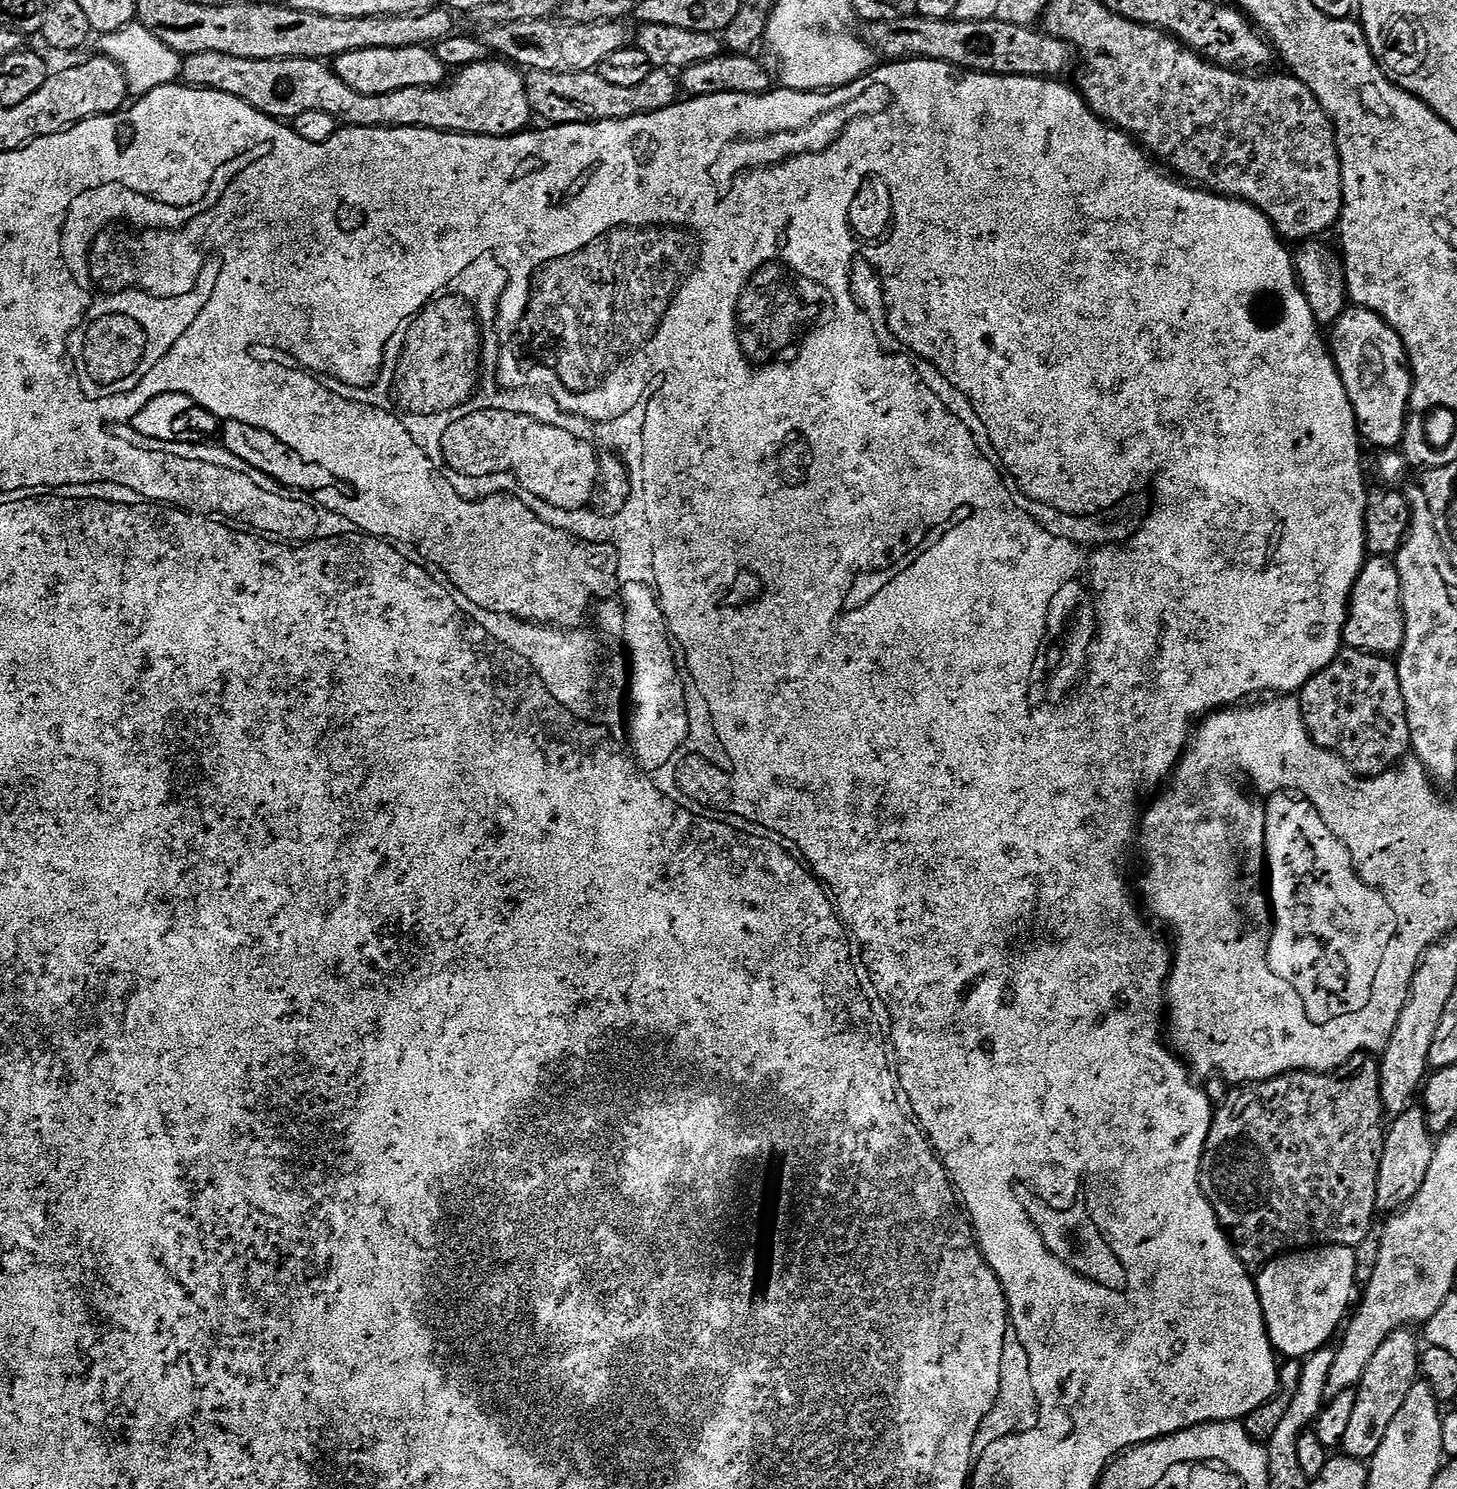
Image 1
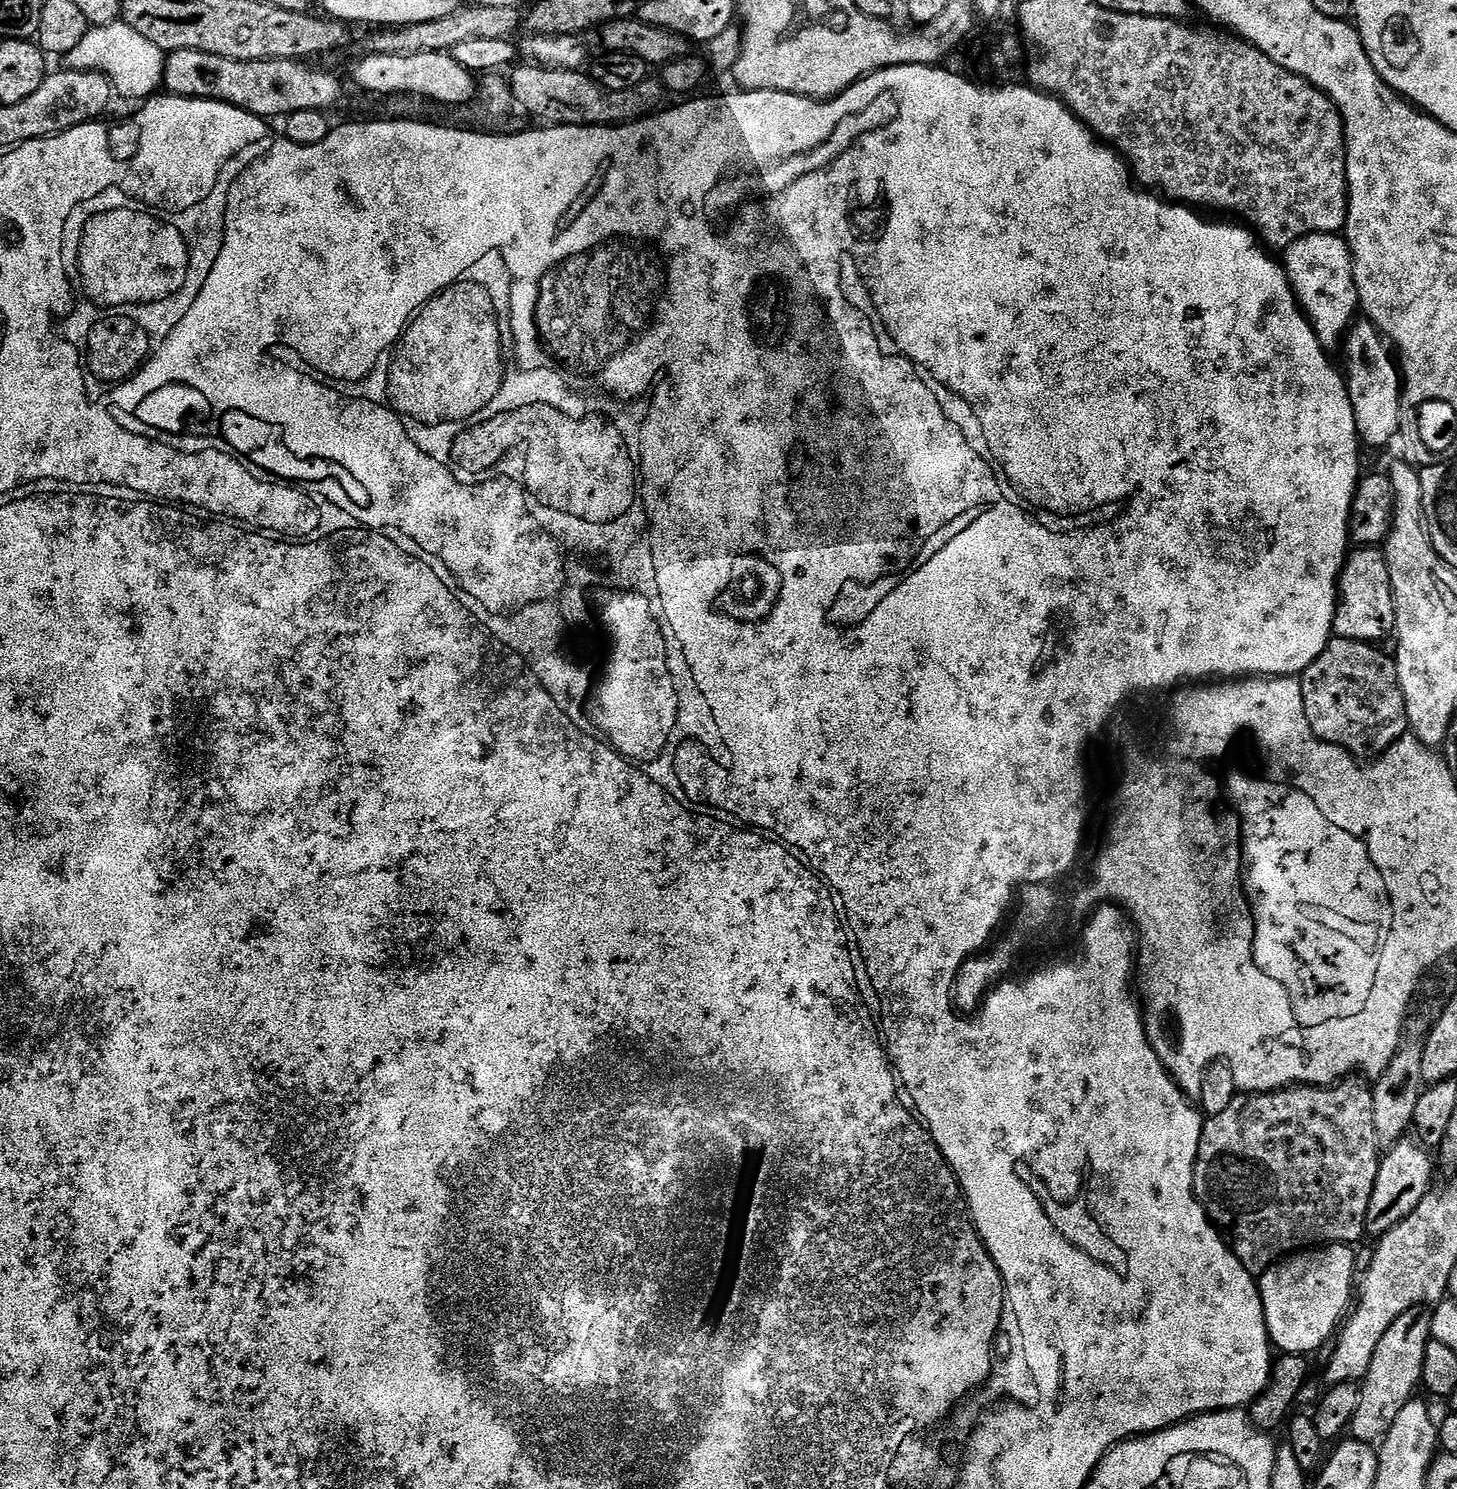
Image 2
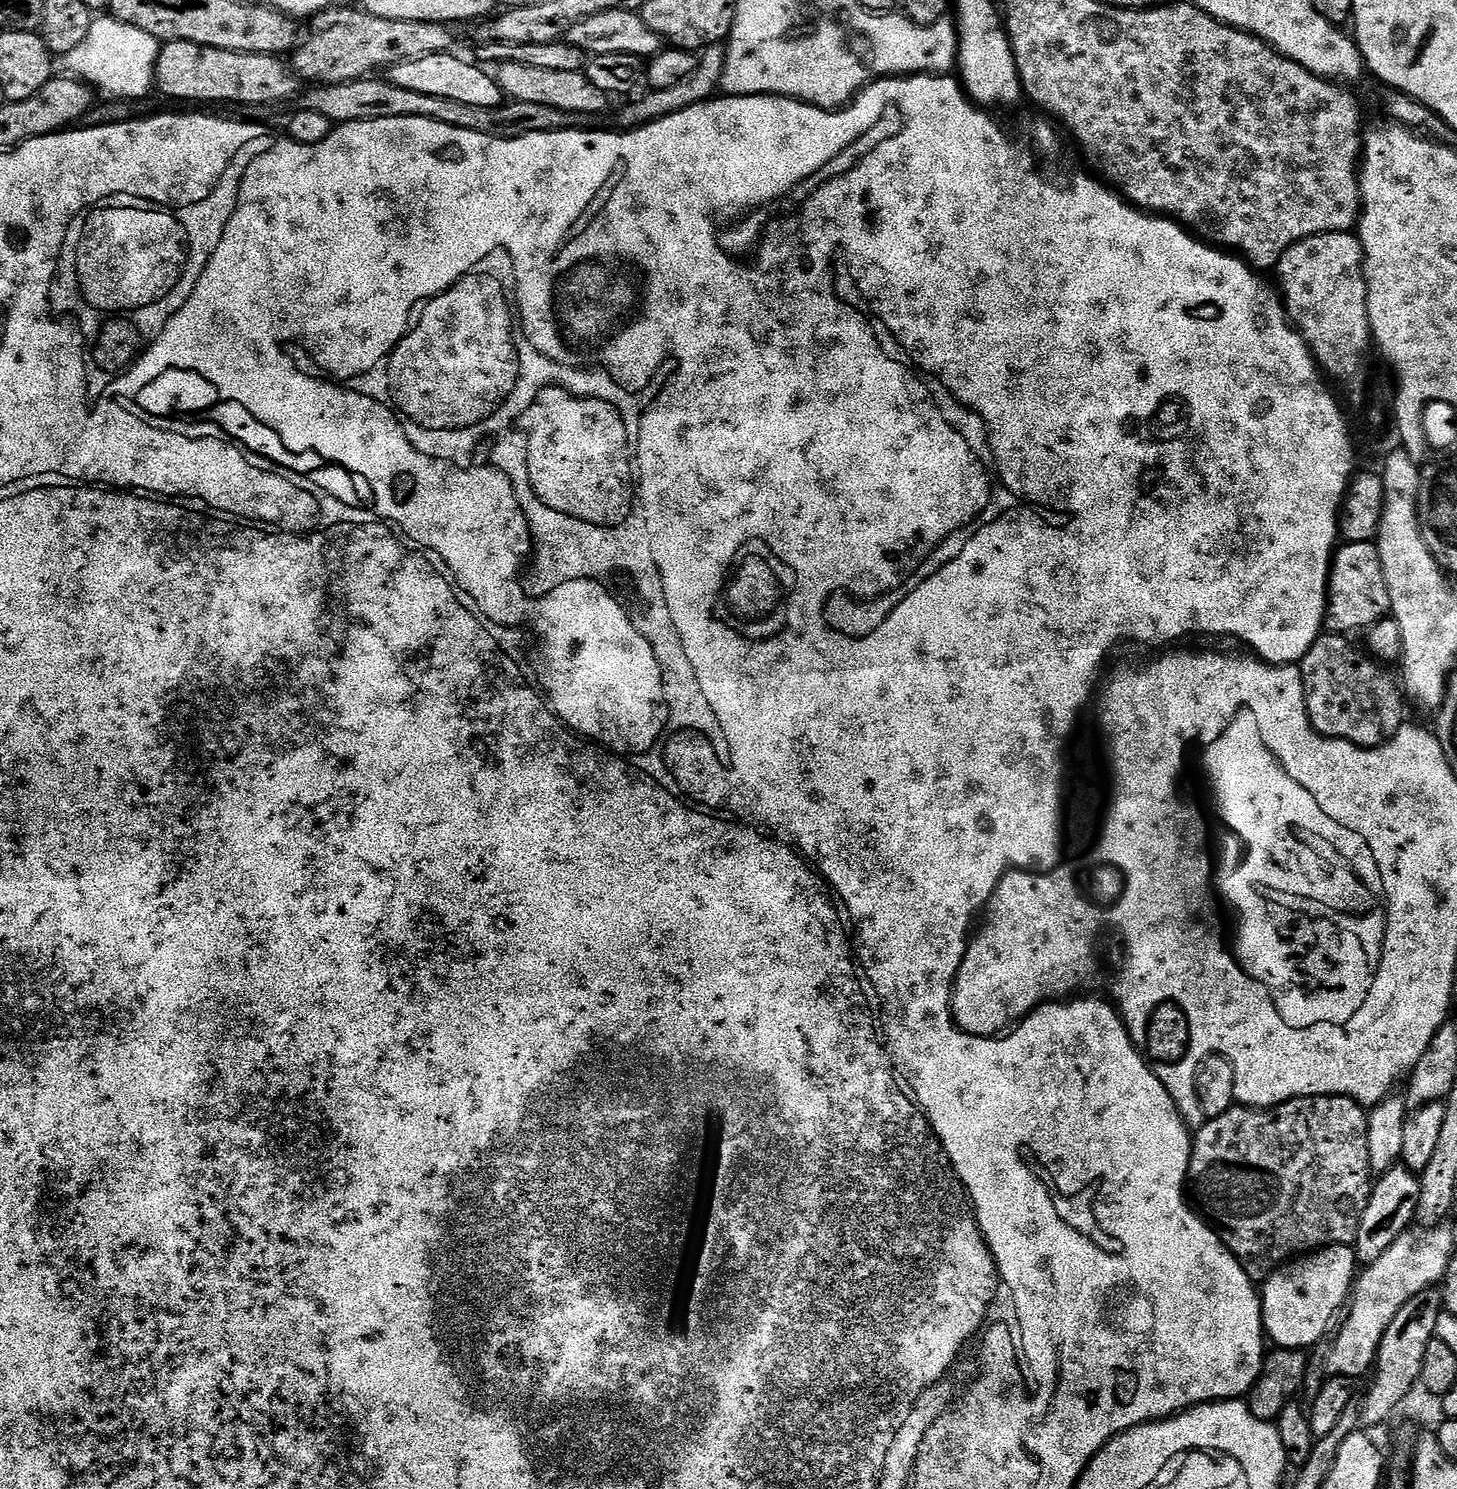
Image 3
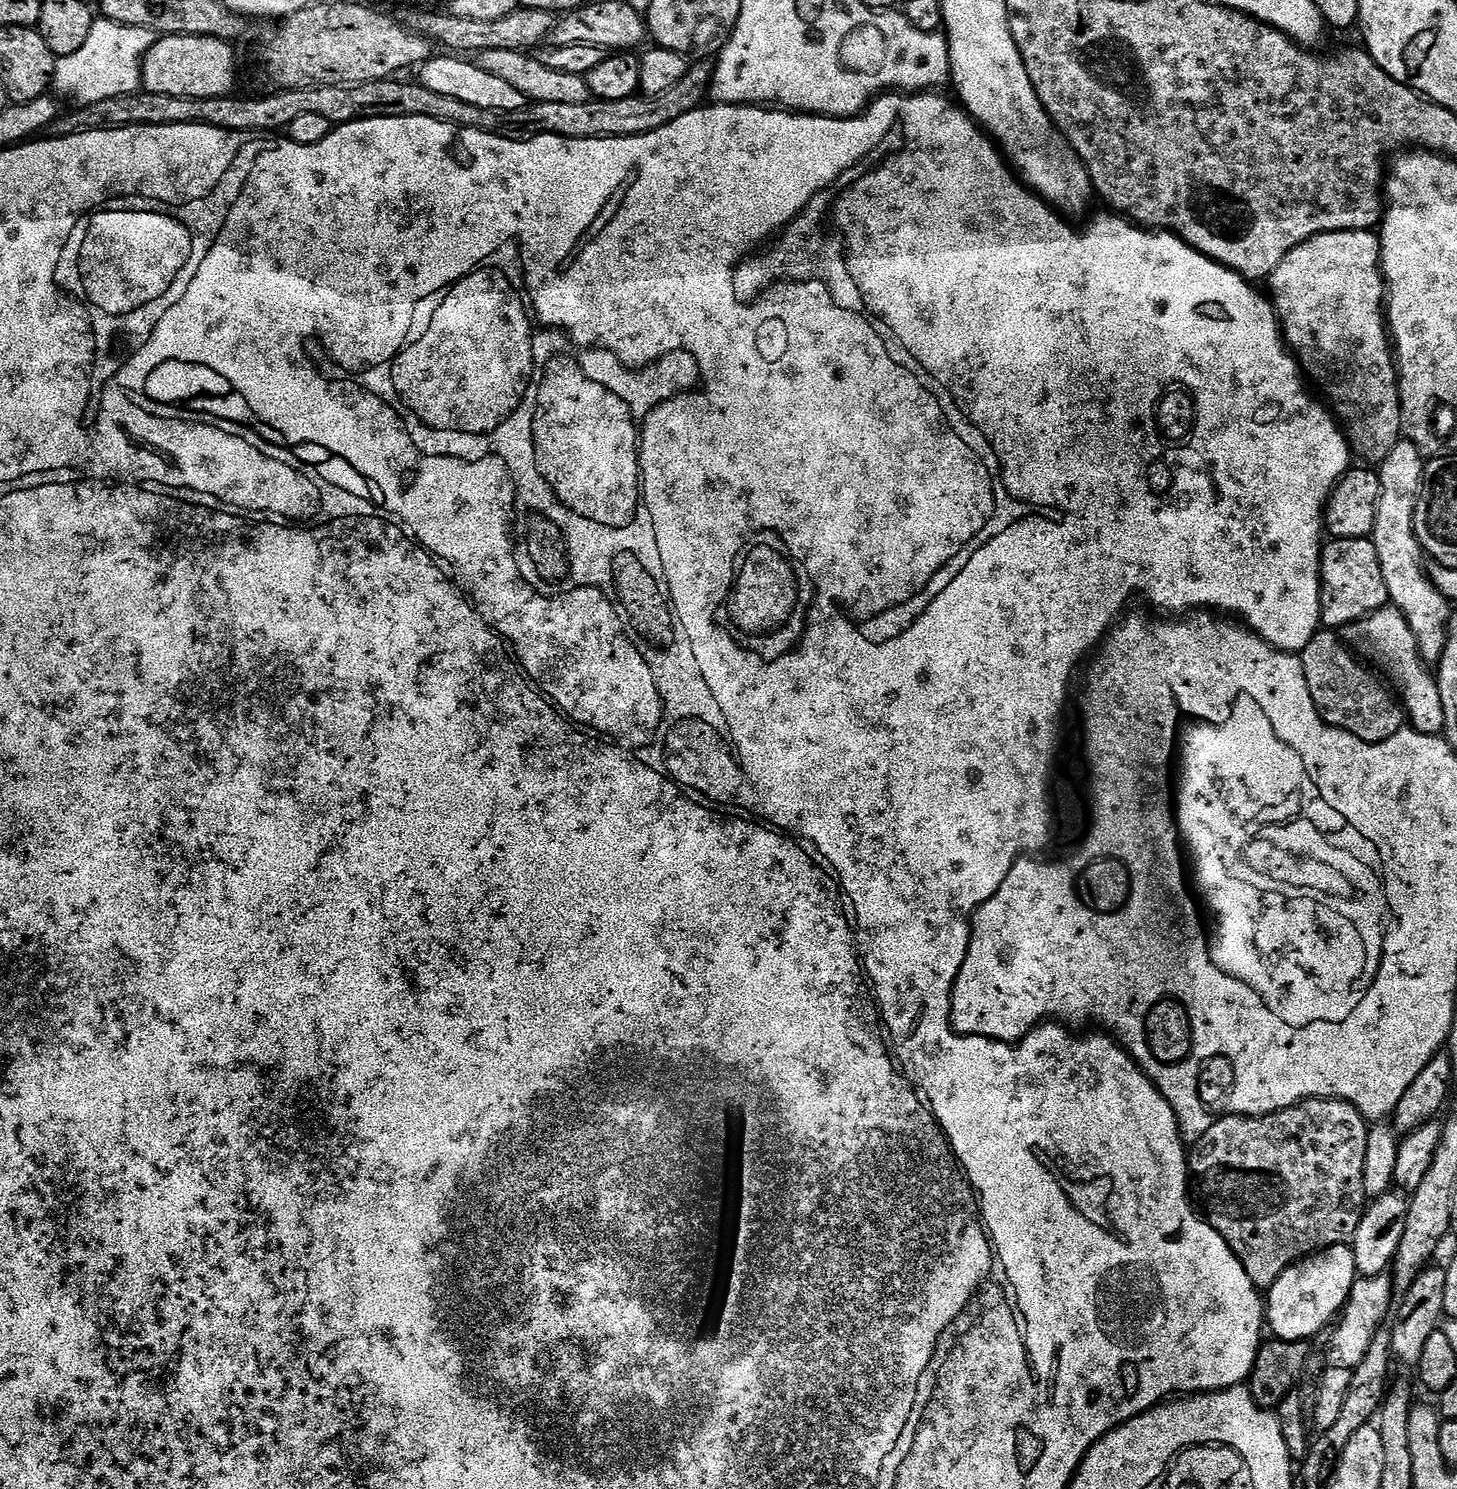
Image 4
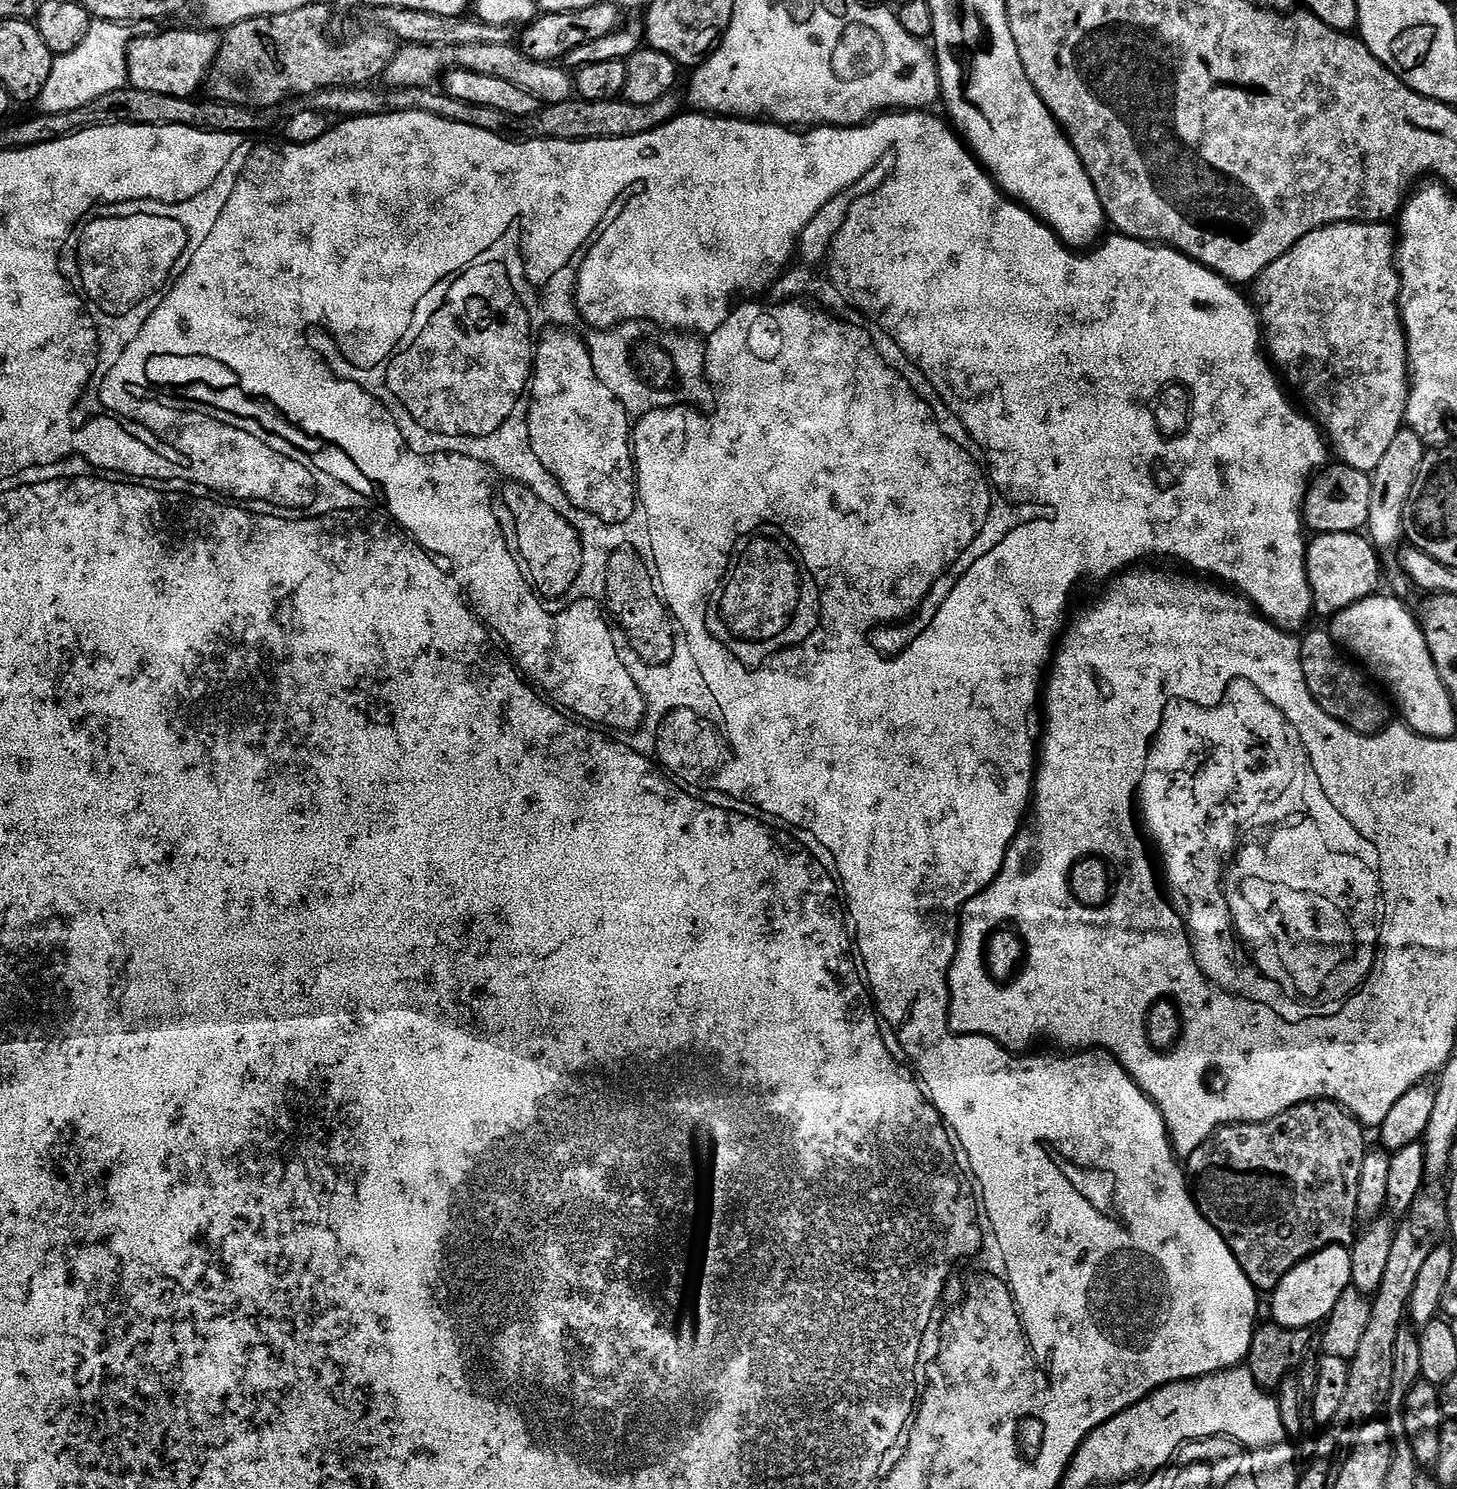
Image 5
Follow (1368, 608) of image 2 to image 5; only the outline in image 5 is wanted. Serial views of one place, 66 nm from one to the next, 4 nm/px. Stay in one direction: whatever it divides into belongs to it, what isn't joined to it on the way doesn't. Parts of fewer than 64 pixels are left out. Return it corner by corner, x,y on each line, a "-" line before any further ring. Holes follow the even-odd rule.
1358,532
1313,535
1304,549
1304,561
1315,615
1331,618
1356,602
1377,595
1381,591
1379,555
1381,553
1371,539

